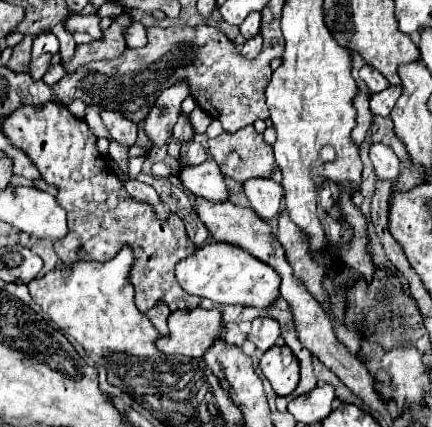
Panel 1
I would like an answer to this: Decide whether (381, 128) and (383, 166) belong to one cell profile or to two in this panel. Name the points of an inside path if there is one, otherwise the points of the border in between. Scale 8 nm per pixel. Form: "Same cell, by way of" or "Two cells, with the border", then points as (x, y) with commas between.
Two cells, with the border (371, 142), (382, 142), (386, 145), (389, 145), (394, 150), (394, 153), (398, 156), (398, 159), (401, 161), (401, 164), (403, 166)

